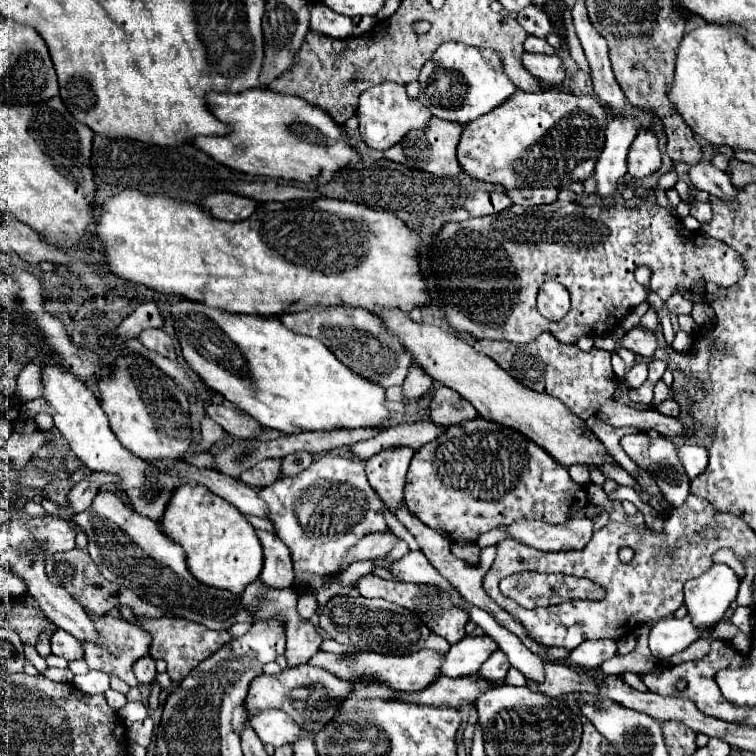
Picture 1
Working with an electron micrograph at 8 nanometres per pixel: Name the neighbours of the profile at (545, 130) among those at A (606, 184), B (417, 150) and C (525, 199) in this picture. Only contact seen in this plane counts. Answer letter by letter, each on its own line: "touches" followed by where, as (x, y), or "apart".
A: touches (603, 146)
B: touches (456, 150)
C: touches (533, 187)

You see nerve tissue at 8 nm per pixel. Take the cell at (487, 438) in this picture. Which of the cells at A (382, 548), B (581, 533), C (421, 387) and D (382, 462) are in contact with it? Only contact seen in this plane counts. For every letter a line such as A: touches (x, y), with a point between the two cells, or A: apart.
A: apart
B: touches (541, 520)
C: apart
D: touches (406, 475)

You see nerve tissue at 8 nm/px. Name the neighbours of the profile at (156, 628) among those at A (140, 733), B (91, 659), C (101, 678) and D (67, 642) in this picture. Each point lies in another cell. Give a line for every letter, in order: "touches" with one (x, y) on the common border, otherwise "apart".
A: apart
B: touches (148, 632)
C: apart
D: apart

